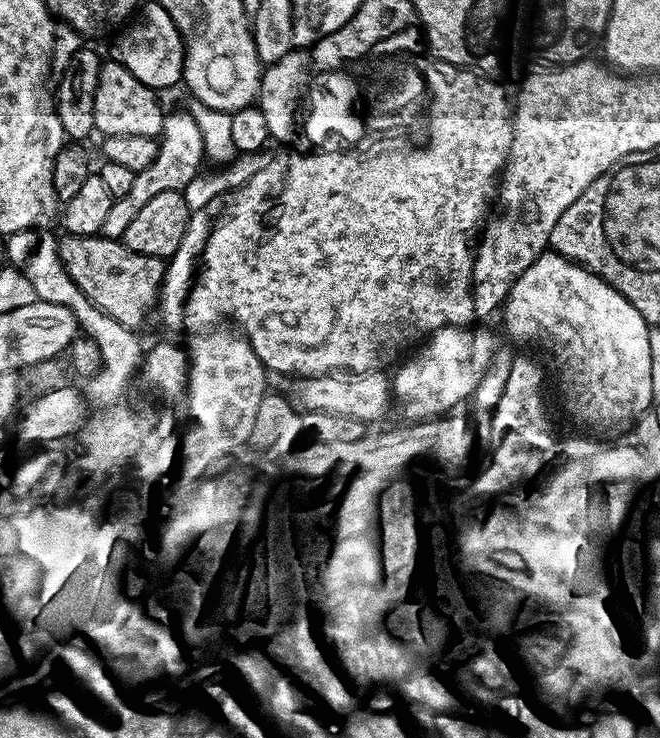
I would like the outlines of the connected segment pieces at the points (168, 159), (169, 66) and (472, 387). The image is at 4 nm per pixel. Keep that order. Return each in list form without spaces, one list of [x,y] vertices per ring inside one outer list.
[[[188,110],[182,112],[169,111],[164,117],[164,130],[159,137],[158,158],[146,166],[146,170],[136,173],[134,182],[130,185],[130,191],[126,198],[118,198],[112,201],[110,214],[106,214],[106,222],[102,222],[102,233],[109,240],[120,240],[123,237],[126,226],[134,222],[134,217],[142,211],[142,206],[154,198],[154,194],[166,194],[167,192],[183,192],[186,186],[195,176],[201,175],[200,163],[205,163],[202,132],[198,123]]]
[[[152,2],[146,5],[144,13],[142,12],[143,8],[127,25],[128,32],[121,31],[115,37],[117,38],[115,59],[147,88],[161,90],[160,88],[179,85],[184,75],[184,44],[180,40],[180,31],[160,3]]]
[[[472,326],[440,328],[432,333],[413,360],[405,359],[399,365],[401,368],[397,370],[396,377],[391,377],[390,383],[395,399],[403,403],[405,421],[443,417],[455,409],[452,408],[455,404],[462,403],[464,399],[467,401],[473,395],[483,376],[493,367],[498,352],[496,340],[490,333],[475,332],[474,329]]]

